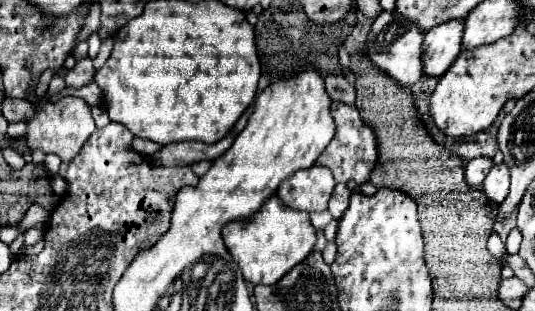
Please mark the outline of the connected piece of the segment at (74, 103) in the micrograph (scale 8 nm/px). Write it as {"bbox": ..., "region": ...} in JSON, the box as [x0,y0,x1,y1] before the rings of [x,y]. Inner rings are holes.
{"bbox":[26,97,96,163],"region":[[[60,97],[56,101],[42,101],[42,109],[40,113],[28,121],[28,135],[26,135],[26,145],[34,151],[40,149],[44,153],[54,153],[62,159],[62,163],[72,161],[80,149],[84,147],[84,143],[88,141],[88,137],[94,133],[96,125],[90,113],[90,105],[80,99],[80,97]]]}

